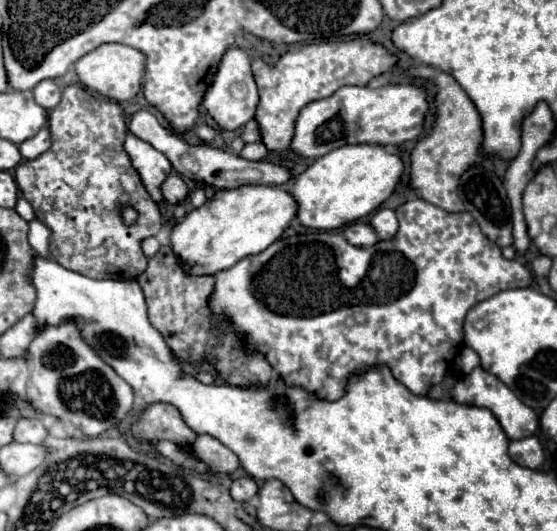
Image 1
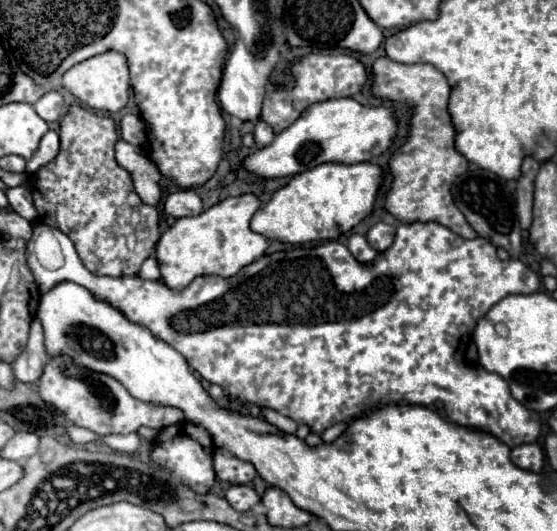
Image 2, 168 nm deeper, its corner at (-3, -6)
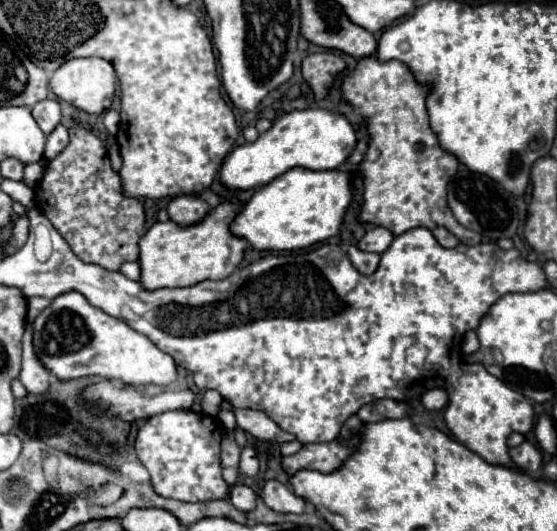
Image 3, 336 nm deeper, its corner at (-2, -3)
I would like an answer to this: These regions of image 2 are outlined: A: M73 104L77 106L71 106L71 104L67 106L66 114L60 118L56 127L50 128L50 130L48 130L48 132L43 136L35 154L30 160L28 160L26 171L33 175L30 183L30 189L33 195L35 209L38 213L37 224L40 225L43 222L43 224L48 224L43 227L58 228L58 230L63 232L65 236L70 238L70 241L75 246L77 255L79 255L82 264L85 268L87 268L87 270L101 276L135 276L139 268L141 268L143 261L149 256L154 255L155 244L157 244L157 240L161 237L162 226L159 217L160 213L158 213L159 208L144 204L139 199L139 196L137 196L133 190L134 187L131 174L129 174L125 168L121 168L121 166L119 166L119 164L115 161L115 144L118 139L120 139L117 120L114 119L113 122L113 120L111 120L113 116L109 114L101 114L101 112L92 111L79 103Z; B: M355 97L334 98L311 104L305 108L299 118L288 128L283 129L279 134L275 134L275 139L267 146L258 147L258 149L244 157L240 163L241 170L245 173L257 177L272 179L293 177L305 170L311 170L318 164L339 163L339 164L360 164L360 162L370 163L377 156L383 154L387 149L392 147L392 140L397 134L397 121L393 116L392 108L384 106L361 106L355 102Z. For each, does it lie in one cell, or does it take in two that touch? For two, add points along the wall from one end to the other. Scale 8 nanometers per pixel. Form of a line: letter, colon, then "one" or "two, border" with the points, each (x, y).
A: two, border (56, 126), (59, 136), (59, 148), (56, 156), (51, 161), (42, 165), (33, 175)
B: one

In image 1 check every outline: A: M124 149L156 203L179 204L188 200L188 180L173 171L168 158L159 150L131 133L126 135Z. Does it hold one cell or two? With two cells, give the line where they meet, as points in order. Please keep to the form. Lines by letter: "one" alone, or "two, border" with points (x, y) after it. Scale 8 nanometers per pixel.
A: two, border (173, 172), (160, 185), (164, 202)

